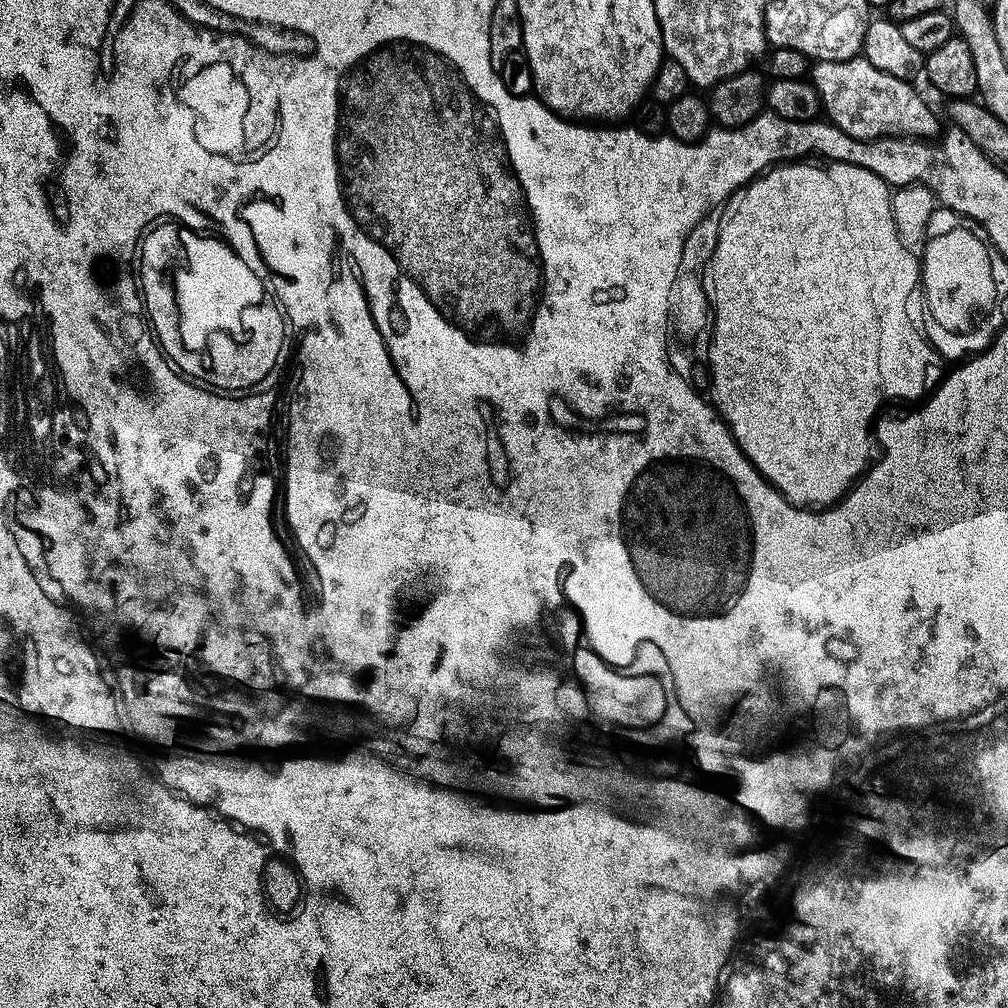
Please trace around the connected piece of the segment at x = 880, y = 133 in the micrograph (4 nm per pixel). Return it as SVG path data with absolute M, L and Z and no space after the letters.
M863 58L817 63L813 68L816 69L810 75L810 82L818 90L827 119L850 138L867 141L915 138L928 142L941 135L939 118L909 81L882 74L882 70L870 66Z

